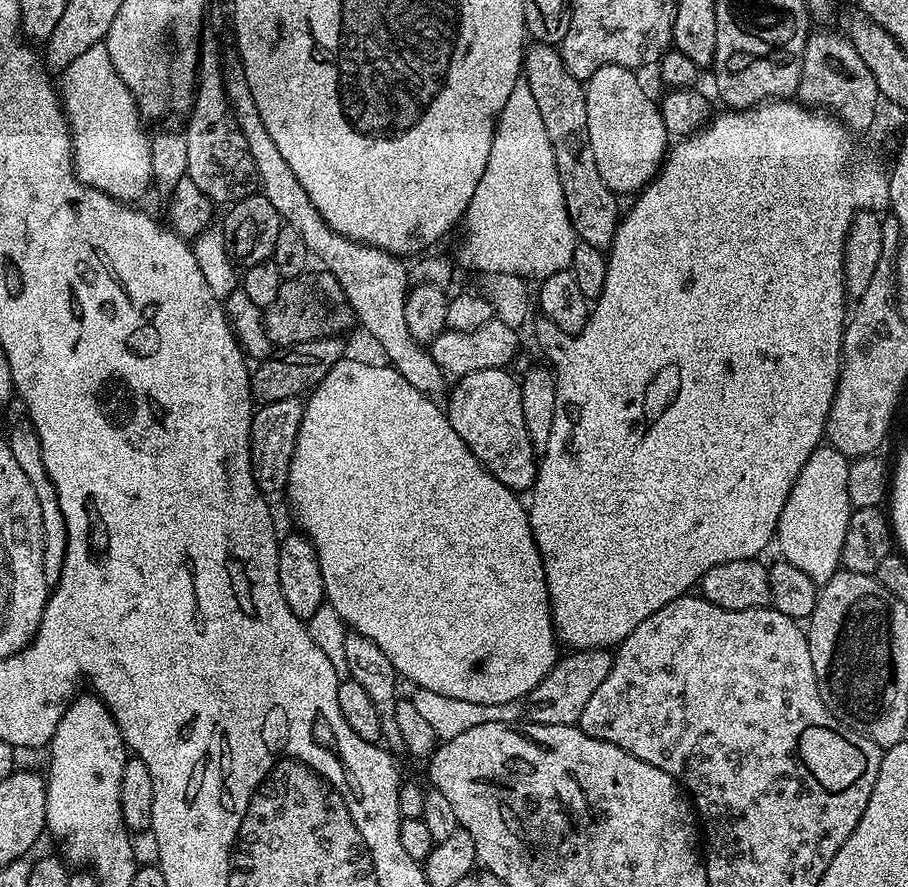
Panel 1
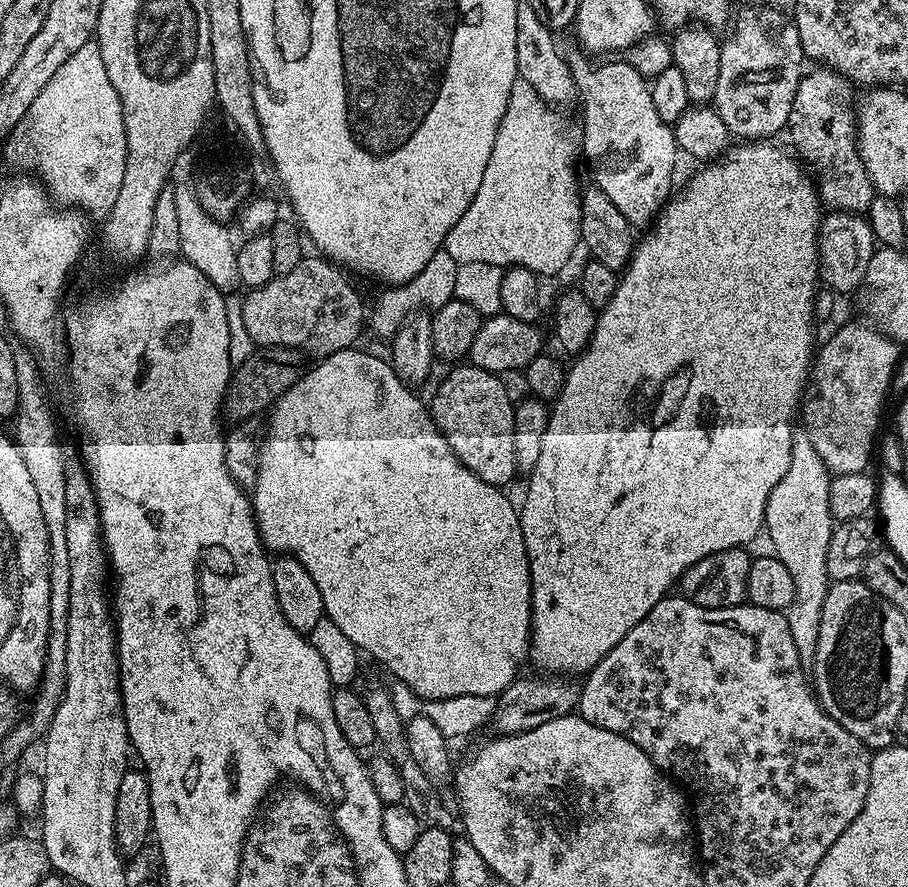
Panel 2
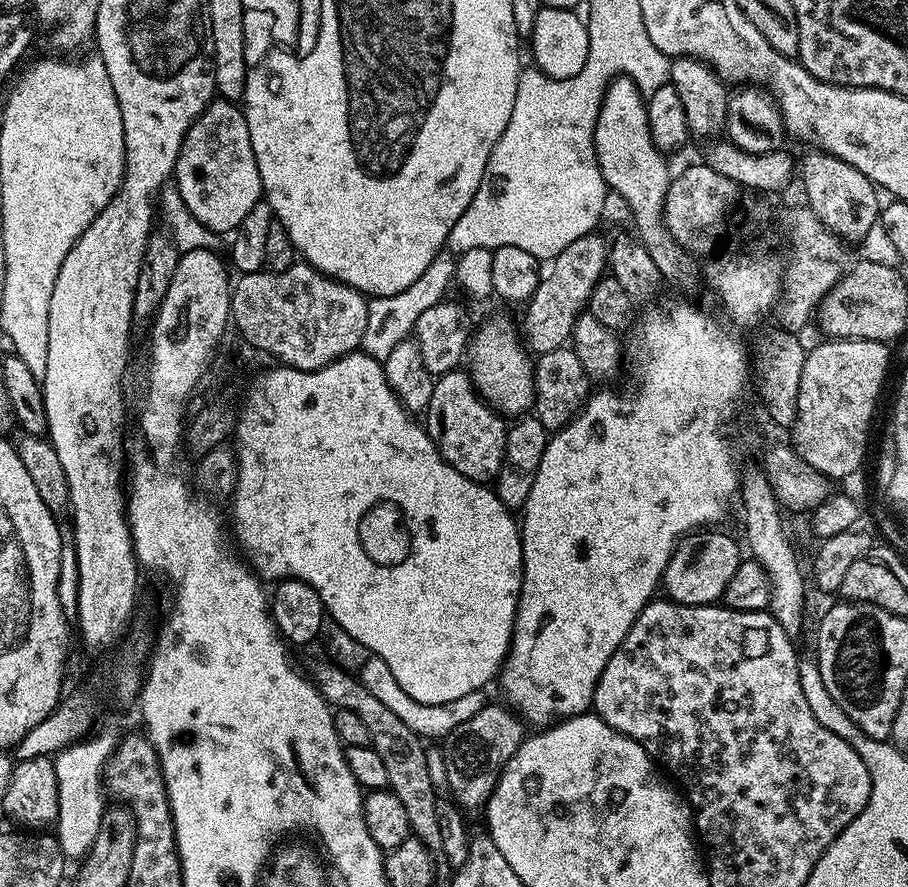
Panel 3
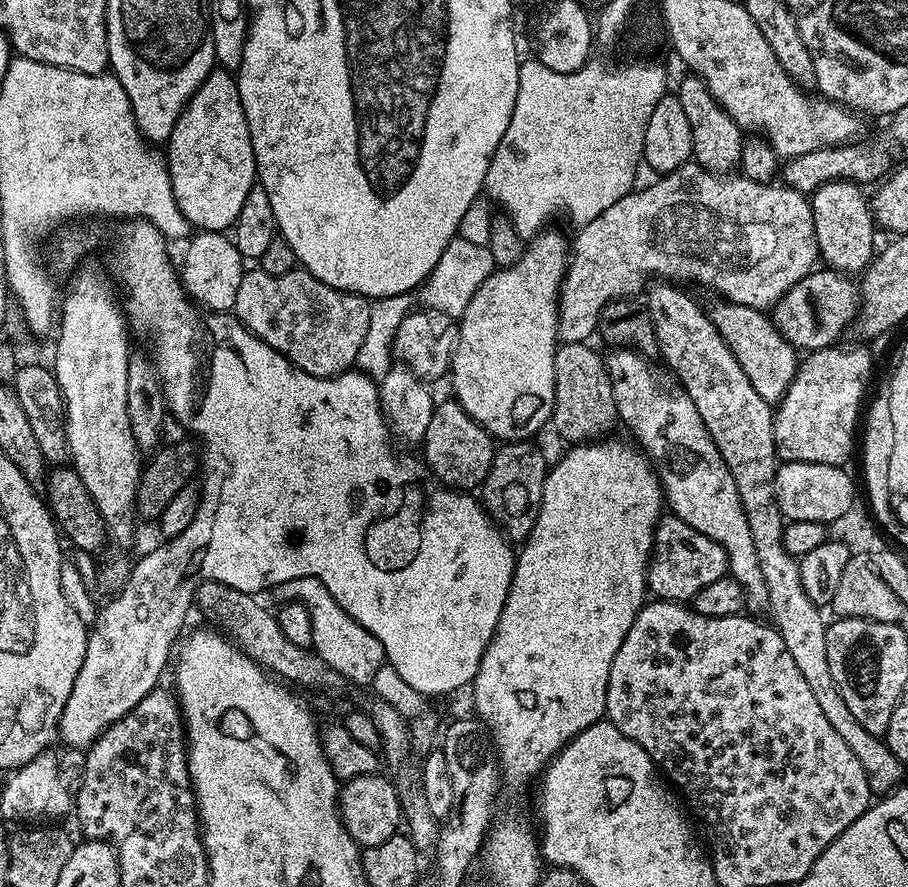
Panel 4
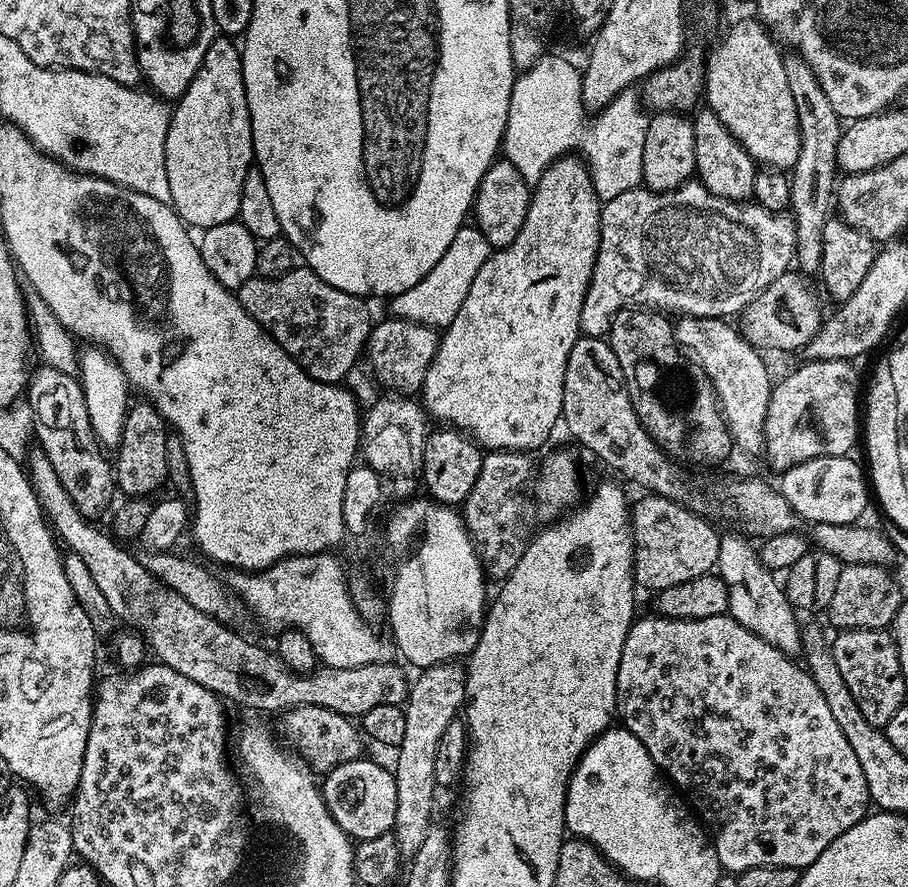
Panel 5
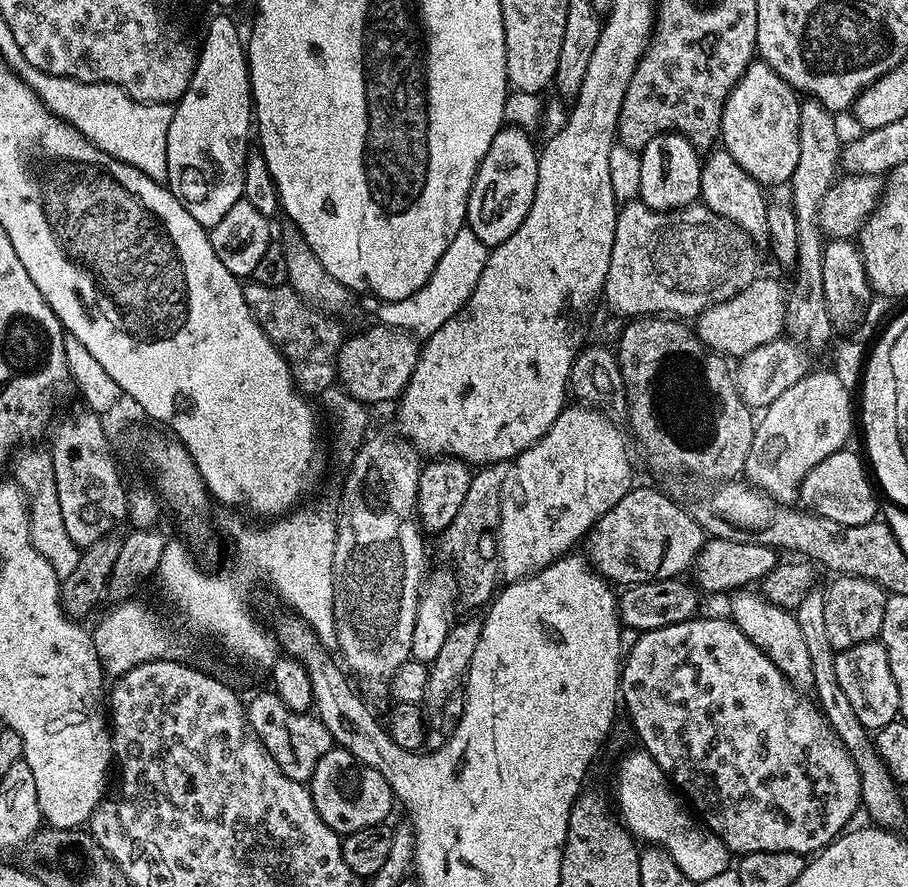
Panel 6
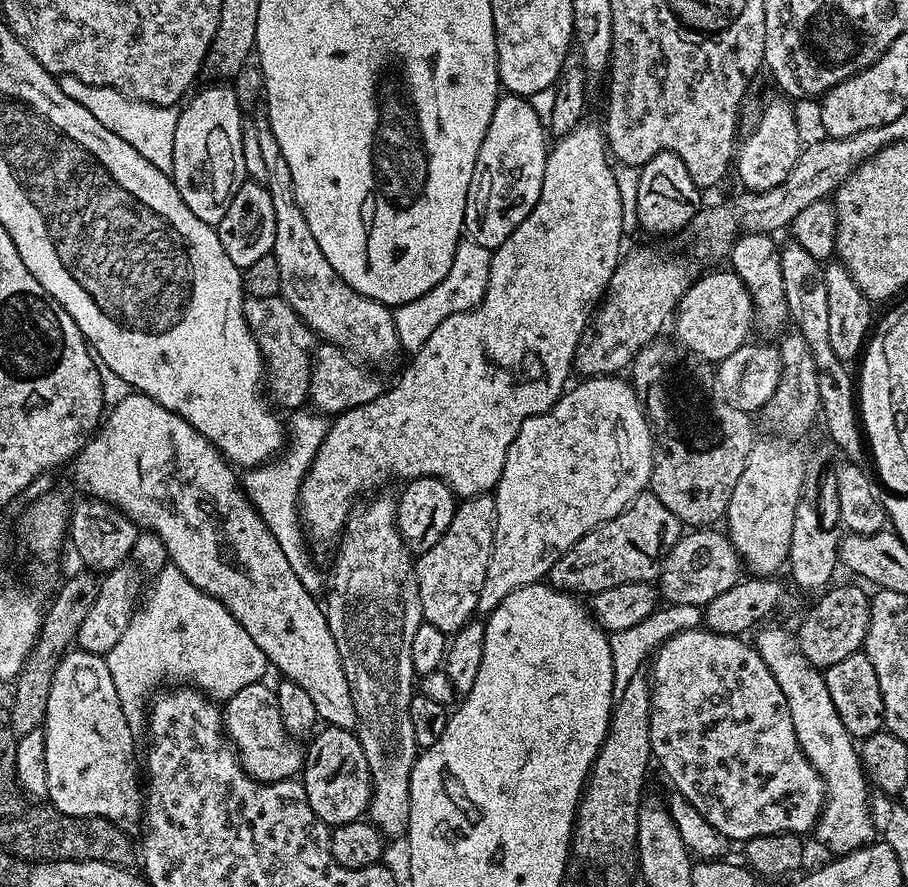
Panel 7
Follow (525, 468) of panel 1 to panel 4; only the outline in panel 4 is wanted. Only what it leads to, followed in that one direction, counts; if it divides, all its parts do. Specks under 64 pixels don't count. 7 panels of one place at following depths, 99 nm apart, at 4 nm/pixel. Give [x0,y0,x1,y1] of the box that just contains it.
[422,398,494,490]

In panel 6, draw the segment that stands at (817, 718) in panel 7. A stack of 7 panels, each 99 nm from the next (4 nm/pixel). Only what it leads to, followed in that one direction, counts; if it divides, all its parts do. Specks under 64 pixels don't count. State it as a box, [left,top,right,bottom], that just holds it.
[730,590,814,690]

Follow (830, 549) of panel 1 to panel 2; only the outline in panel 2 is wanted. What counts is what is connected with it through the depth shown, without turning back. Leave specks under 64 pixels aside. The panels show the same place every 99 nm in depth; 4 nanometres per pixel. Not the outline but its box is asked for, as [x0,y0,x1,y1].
[764,444,834,662]

